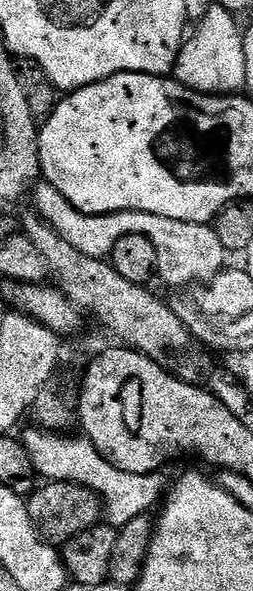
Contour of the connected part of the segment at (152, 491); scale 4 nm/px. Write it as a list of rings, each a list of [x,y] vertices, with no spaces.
[[[32,426],[20,435],[26,453],[36,473],[46,481],[69,481],[71,484],[82,485],[98,494],[104,507],[106,523],[115,529],[123,528],[133,518],[146,515],[156,503],[162,501],[170,487],[171,480],[164,471],[150,472],[147,475],[130,474],[119,467],[113,466],[96,450],[91,440],[84,436],[71,438],[59,432],[40,429]]]

